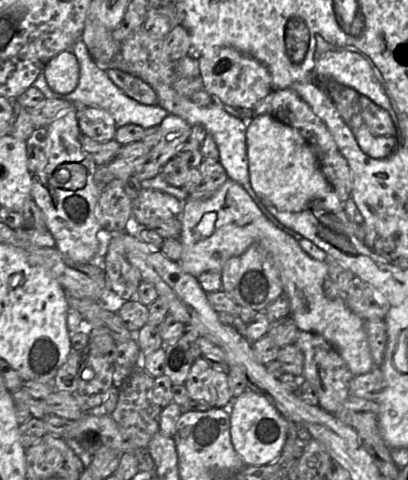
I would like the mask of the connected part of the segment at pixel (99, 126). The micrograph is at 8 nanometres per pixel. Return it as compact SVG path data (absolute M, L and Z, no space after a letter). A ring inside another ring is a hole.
M85 107L77 111L76 117L83 135L97 142L114 139L118 127L107 111L97 107Z

